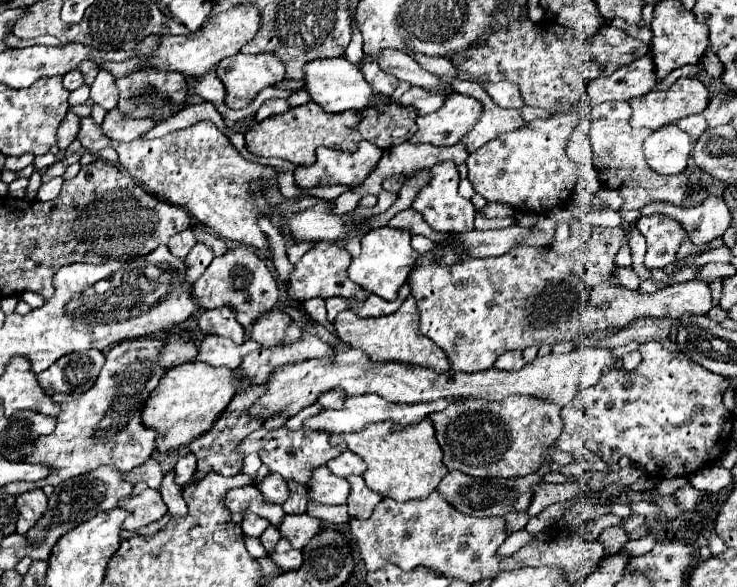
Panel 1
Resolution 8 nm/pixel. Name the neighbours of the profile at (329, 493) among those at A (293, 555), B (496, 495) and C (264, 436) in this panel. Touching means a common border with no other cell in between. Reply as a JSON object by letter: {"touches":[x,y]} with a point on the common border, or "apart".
{"A":"apart","B":"apart","C":{"touches":[313,473]}}

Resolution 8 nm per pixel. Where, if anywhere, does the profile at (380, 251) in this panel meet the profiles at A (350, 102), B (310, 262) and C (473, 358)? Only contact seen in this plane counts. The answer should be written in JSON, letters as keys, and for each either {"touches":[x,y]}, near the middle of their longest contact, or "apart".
{"A":"apart","B":{"touches":[353,280]},"C":{"touches":[413,267]}}

